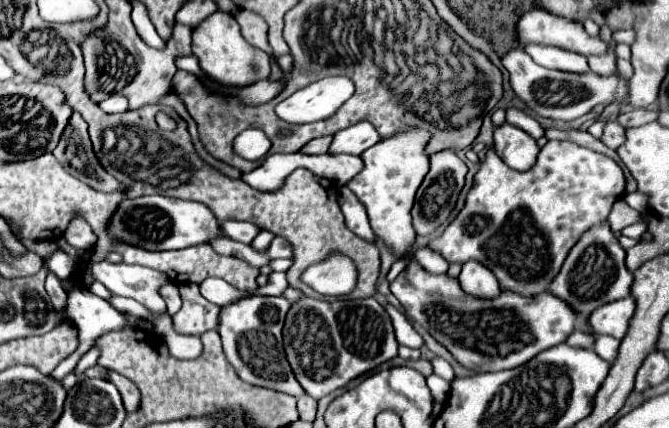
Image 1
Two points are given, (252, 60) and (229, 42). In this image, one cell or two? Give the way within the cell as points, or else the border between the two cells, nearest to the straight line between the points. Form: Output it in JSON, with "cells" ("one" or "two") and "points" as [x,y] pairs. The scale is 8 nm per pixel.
{"cells":"one","points":[[240,51]]}

